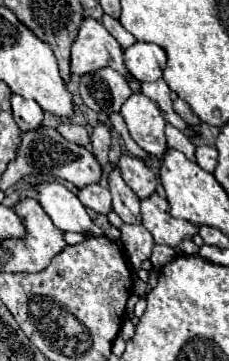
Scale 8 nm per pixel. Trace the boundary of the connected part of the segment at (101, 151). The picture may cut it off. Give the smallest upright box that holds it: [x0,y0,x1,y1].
[91,121,111,165]

